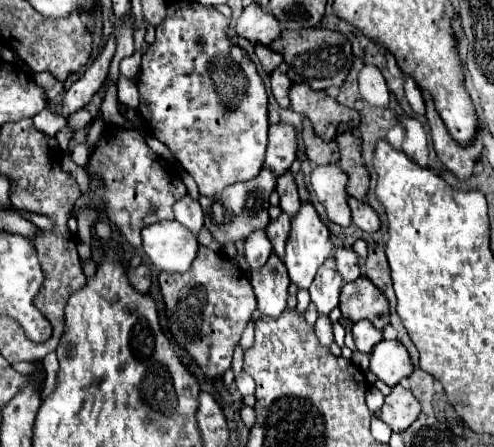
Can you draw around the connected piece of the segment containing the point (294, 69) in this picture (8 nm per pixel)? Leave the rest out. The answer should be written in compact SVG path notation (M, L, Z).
M285 29L281 37L275 39L269 47L255 45L257 59L261 61L267 73L271 73L281 61L285 61L289 65L289 79L293 83L307 83L311 89L317 89L317 91L325 91L329 87L341 87L353 65L351 43L347 41L345 35L329 29L301 29L301 31Z

